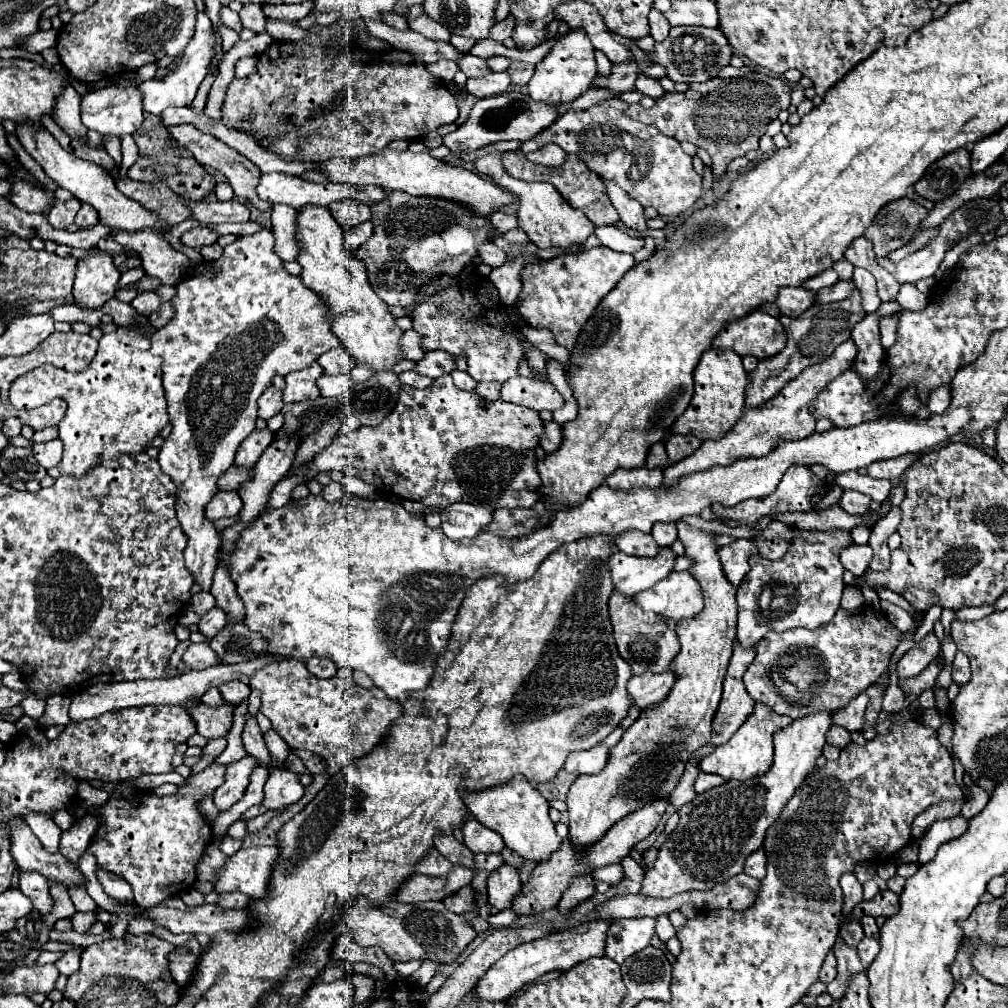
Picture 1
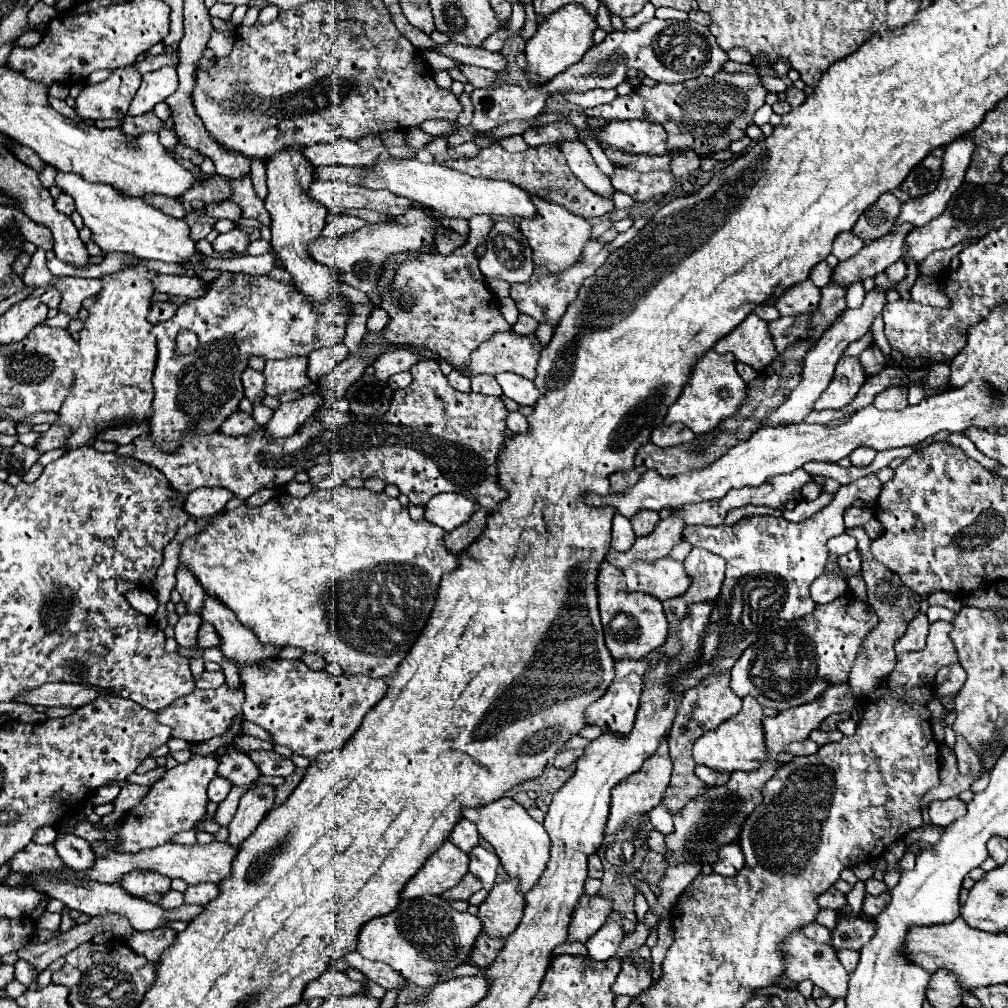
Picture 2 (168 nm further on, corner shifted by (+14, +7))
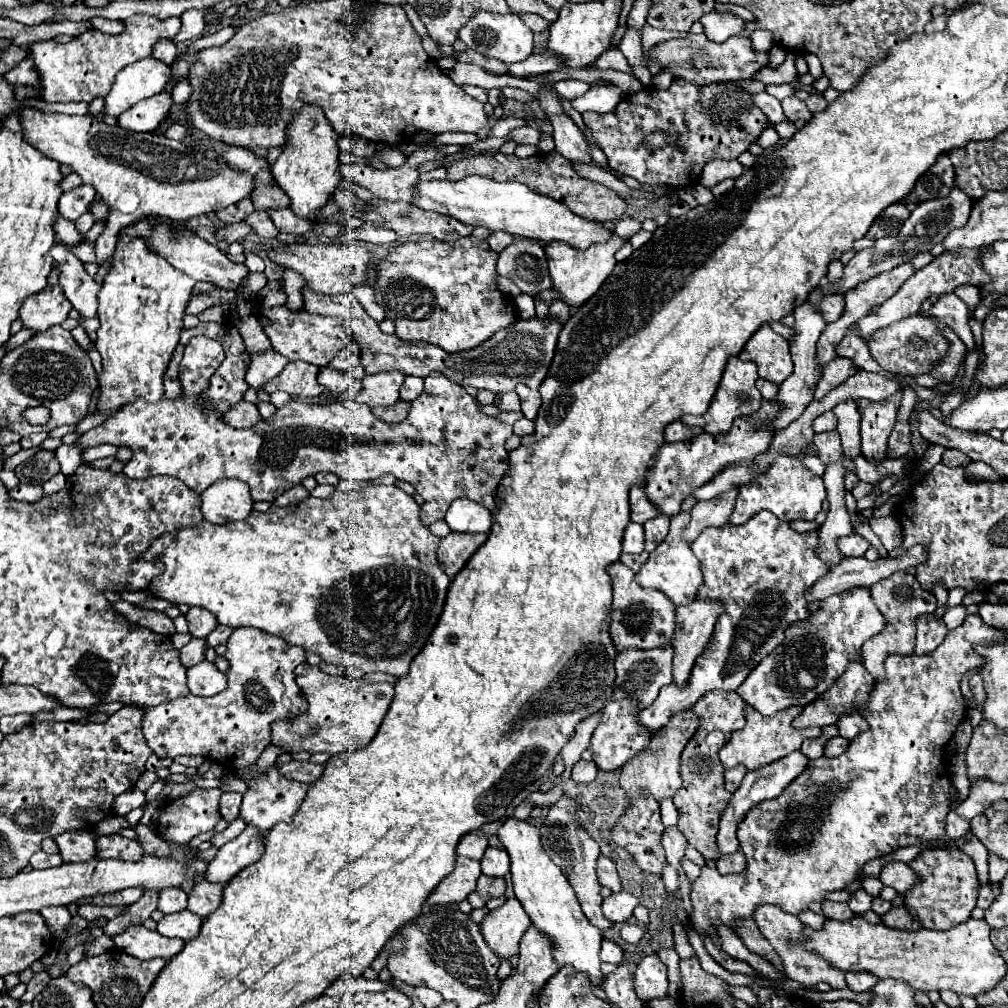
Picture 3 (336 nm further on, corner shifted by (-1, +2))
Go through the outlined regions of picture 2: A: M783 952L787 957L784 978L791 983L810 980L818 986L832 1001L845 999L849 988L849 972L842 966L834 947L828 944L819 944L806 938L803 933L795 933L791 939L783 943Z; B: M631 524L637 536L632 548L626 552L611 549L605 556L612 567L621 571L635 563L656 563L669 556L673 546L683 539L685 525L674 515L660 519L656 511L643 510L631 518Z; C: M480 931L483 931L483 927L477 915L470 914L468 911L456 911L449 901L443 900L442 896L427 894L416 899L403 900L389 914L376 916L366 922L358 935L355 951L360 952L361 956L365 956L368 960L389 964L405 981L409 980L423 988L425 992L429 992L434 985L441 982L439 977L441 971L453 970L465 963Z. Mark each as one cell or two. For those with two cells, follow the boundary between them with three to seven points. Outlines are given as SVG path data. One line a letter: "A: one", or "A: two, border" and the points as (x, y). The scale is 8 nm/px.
A: one
B: two, border (661, 519), (653, 531), (637, 537)
C: one

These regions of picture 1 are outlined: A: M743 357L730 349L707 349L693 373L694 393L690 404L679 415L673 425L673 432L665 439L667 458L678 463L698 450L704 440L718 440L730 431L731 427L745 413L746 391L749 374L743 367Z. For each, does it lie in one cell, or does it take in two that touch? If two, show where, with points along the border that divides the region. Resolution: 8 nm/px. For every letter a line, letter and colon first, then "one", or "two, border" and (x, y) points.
A: two, border (672, 433), (694, 434), (702, 441)

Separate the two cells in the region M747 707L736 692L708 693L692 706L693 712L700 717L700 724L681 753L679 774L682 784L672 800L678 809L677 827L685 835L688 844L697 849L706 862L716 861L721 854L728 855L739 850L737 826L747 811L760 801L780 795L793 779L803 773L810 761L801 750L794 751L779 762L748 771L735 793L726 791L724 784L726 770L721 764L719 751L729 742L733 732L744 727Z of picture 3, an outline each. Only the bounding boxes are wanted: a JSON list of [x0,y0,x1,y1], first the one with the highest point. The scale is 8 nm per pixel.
[[672,692,747,862],[716,750,809,855]]

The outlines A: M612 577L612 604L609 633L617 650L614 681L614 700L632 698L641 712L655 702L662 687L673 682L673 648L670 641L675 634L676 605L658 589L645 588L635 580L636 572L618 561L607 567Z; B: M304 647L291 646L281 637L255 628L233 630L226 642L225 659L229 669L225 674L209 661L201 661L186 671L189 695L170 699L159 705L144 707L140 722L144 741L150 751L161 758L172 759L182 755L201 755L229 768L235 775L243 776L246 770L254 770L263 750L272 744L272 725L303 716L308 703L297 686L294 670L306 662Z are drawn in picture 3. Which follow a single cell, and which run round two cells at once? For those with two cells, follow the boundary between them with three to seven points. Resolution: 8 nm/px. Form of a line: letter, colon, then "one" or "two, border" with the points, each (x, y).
A: two, border (669, 643), (666, 642), (660, 646), (645, 649), (626, 648), (618, 652)
B: two, border (225, 674), (226, 686), (223, 690), (212, 695), (189, 693)

